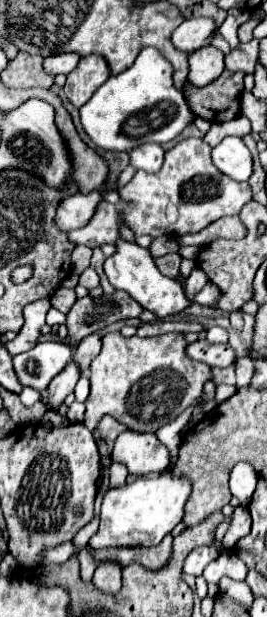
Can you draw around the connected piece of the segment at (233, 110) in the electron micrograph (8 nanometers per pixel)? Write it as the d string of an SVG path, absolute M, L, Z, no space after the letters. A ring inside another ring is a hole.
M225 70L215 82L195 88L189 82L183 84L183 94L191 112L199 118L209 122L221 122L225 116L227 120L239 116L241 104L239 94L243 90L243 72L229 72Z

